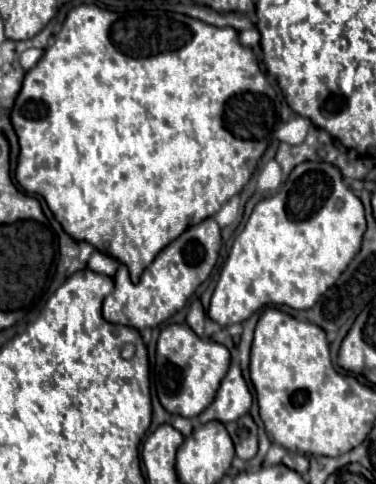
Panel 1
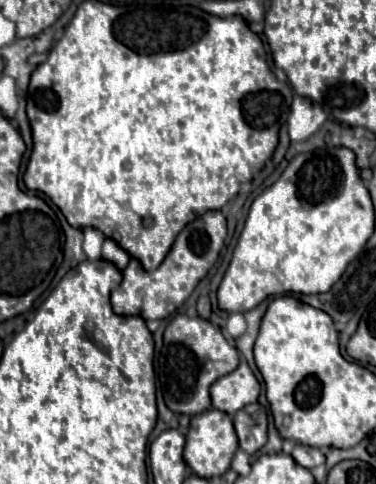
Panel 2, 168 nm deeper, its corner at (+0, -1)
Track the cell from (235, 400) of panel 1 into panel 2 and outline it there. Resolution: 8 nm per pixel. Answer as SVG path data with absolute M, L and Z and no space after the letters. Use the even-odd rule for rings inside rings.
M244 359L240 361L238 369L220 377L210 389L212 405L228 415L234 415L246 403L254 403L258 399L258 393L260 383Z

